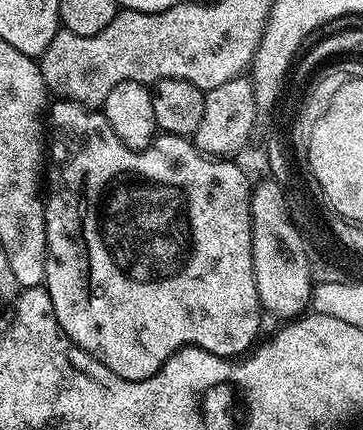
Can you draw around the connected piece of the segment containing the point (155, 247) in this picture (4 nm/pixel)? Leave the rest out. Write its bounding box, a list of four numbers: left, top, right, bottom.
[43,98,263,381]

